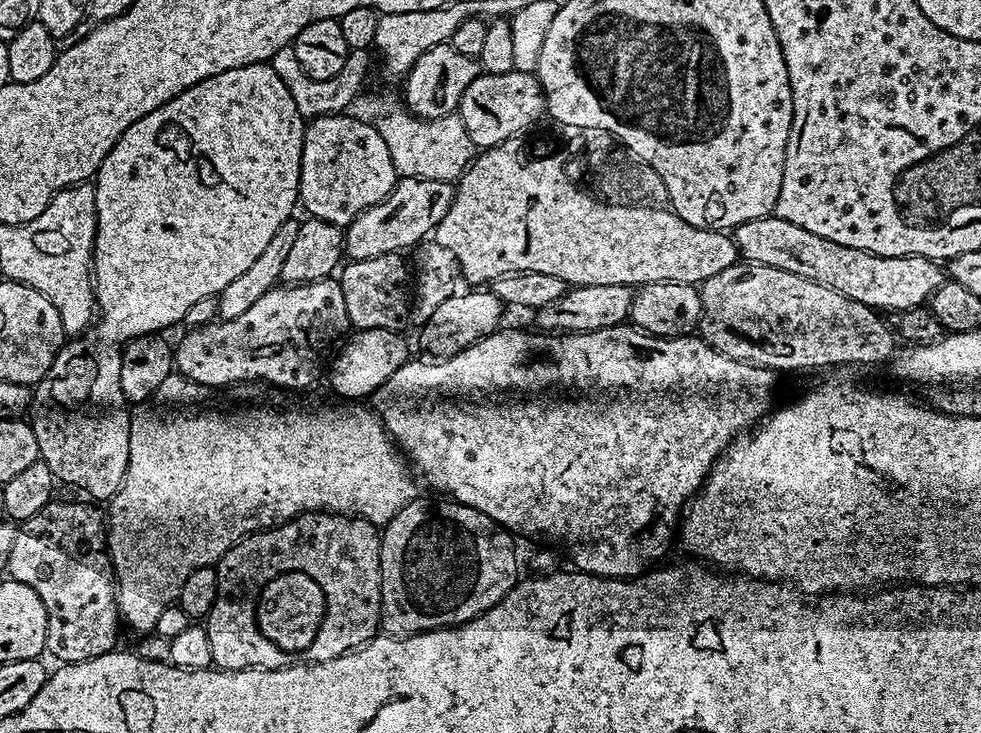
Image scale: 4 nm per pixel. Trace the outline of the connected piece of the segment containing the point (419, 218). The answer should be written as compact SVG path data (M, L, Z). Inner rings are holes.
M400 176L394 190L382 202L370 206L344 233L344 254L348 260L378 258L378 254L403 253L404 248L415 249L433 231L434 225L446 218L456 193L453 181L423 180L413 176Z

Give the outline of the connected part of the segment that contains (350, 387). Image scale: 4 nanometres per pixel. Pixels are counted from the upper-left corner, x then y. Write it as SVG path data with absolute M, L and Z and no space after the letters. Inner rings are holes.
M388 330L355 331L331 361L326 380L329 380L338 395L350 398L349 400L369 397L410 358L408 344L403 336L403 333Z

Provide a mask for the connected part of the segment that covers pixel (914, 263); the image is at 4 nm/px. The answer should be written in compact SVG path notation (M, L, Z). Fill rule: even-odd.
M775 214L742 222L731 229L730 235L736 244L737 253L747 263L778 266L778 270L802 274L802 278L810 278L830 290L838 290L838 294L846 294L846 298L854 298L854 302L862 302L884 314L905 312L927 305L946 279L945 269L937 261L927 260L925 256L879 256L866 250L854 250L854 246L838 246L838 242L830 242L830 238L818 238L818 234L810 234L810 230L802 230L802 226L794 226L794 222L786 222Z

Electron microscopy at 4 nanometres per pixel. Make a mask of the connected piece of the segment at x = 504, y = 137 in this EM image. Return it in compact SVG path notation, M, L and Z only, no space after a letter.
M515 70L502 74L481 71L474 82L466 86L466 94L462 94L458 109L462 126L466 126L466 134L470 134L470 142L480 150L506 142L511 136L525 135L533 126L539 125L536 123L545 112L544 91L535 71Z

